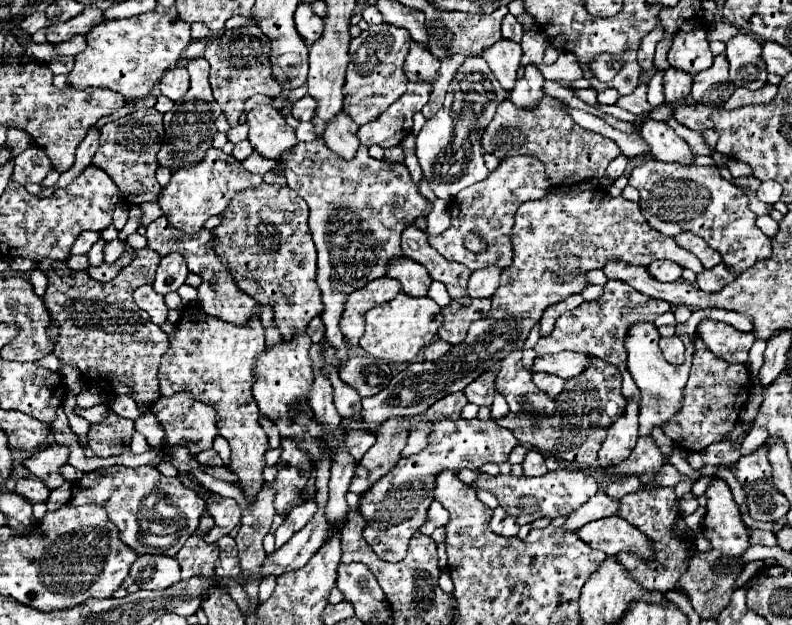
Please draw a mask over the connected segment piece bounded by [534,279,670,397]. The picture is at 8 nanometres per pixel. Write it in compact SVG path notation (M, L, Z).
M608 279L600 299L584 301L576 309L562 313L556 321L554 331L548 337L540 337L540 341L534 345L534 351L536 351L536 357L542 357L548 353L558 353L558 351L566 349L566 351L588 353L588 355L594 355L602 361L608 361L608 363L616 365L622 373L622 379L624 379L622 381L622 395L624 397L640 397L636 383L632 381L632 375L626 367L624 341L626 341L626 335L634 323L642 323L642 321L652 323L658 315L662 315L666 311L670 311L668 301L644 297L642 293L632 289L628 283L618 281L618 279Z

